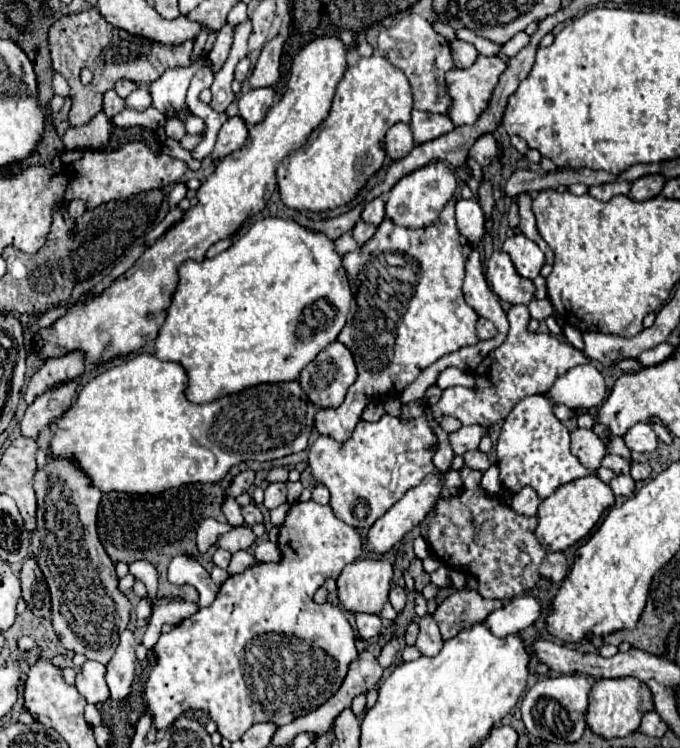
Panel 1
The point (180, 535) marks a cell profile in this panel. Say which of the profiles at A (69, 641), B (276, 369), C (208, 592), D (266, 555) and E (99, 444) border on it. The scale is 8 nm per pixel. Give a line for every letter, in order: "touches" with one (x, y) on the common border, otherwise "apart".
A: touches (98, 534)
B: apart
C: touches (182, 584)
D: apart
E: touches (166, 489)

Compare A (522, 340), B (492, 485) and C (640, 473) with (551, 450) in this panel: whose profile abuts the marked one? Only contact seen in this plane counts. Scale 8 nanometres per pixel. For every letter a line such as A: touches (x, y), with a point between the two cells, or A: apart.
A: touches (520, 401)
B: touches (500, 477)
C: apart

